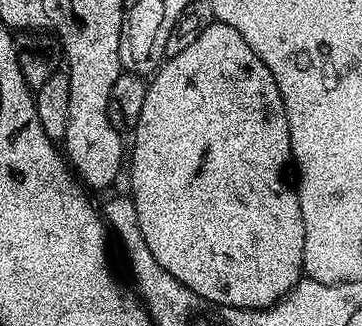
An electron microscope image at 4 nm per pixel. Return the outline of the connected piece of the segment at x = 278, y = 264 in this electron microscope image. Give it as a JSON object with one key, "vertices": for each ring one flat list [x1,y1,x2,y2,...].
{"vertices":[[214,21,200,37,184,52,169,55,162,65,154,71,149,79,144,109,140,111,140,120,132,131,134,147,128,150,128,174,130,170,130,194,134,197,132,212,140,216,140,232,144,232,144,244,148,244,156,261,176,276,180,284,192,291,195,299,215,302,221,308,232,310,262,310,265,306,275,306,295,284,302,281,302,249,304,248,304,220,300,212,298,191,293,185,286,183,286,165,292,162,290,153,290,133,288,132,288,116,284,112,284,100,280,96,280,88,276,88,276,80,272,72,248,48,248,43,236,28,228,24]]}

